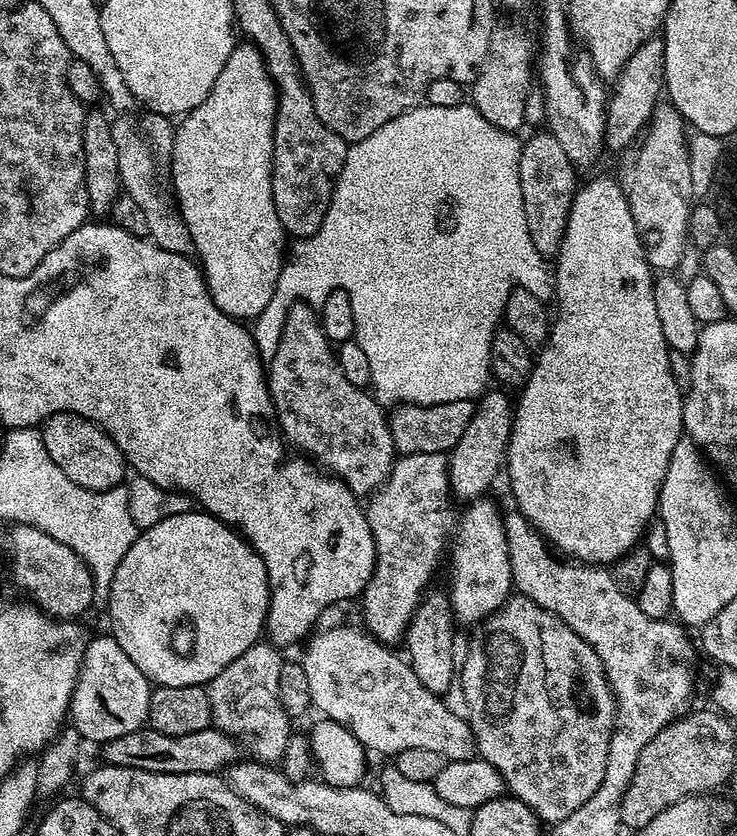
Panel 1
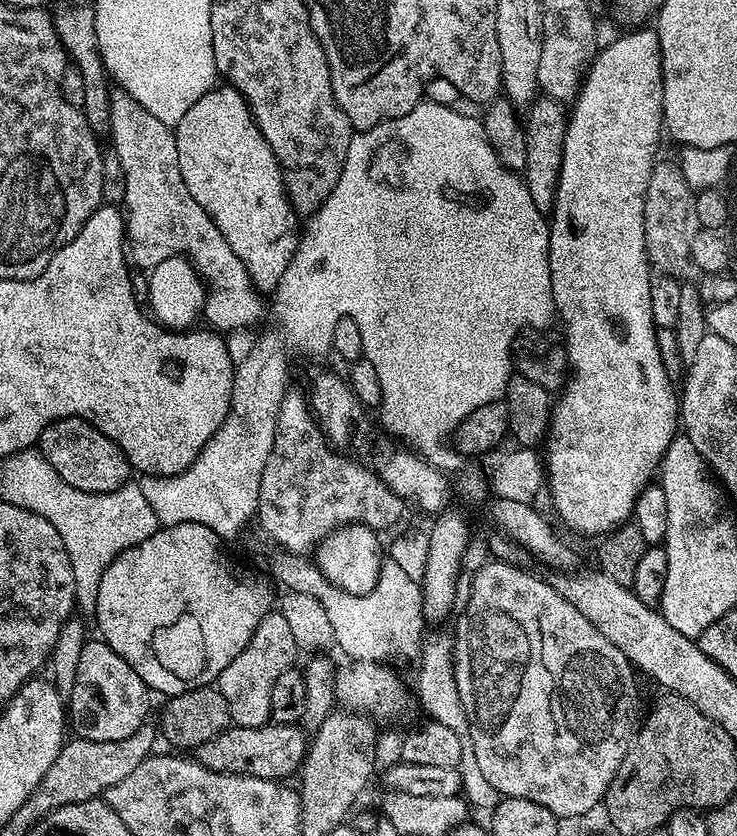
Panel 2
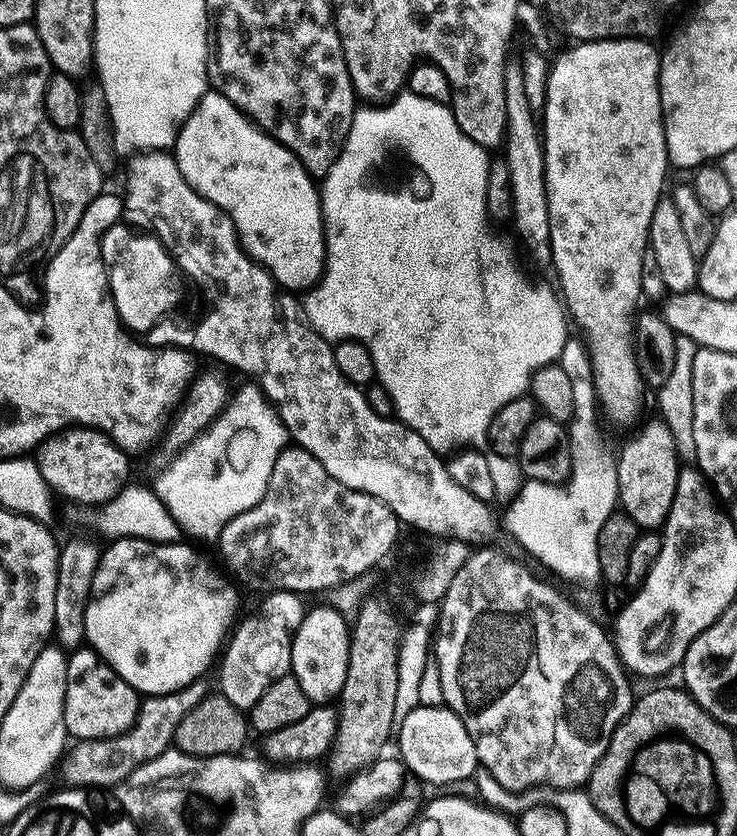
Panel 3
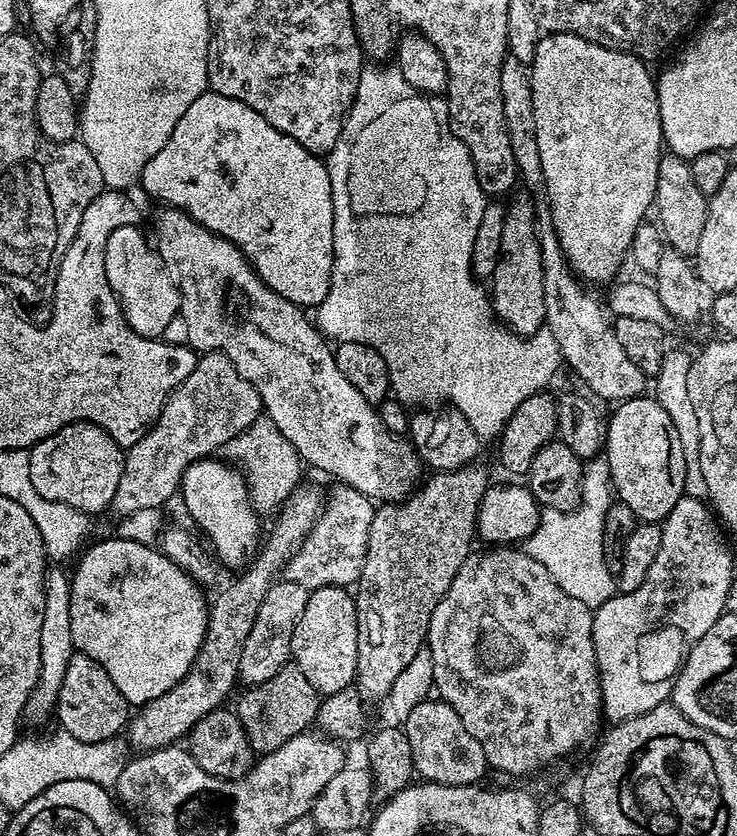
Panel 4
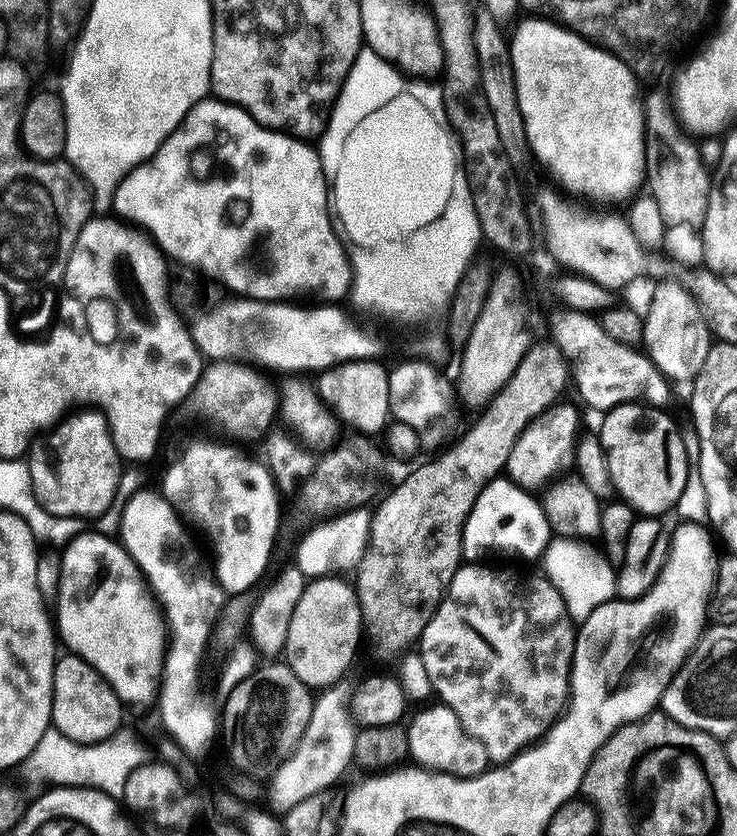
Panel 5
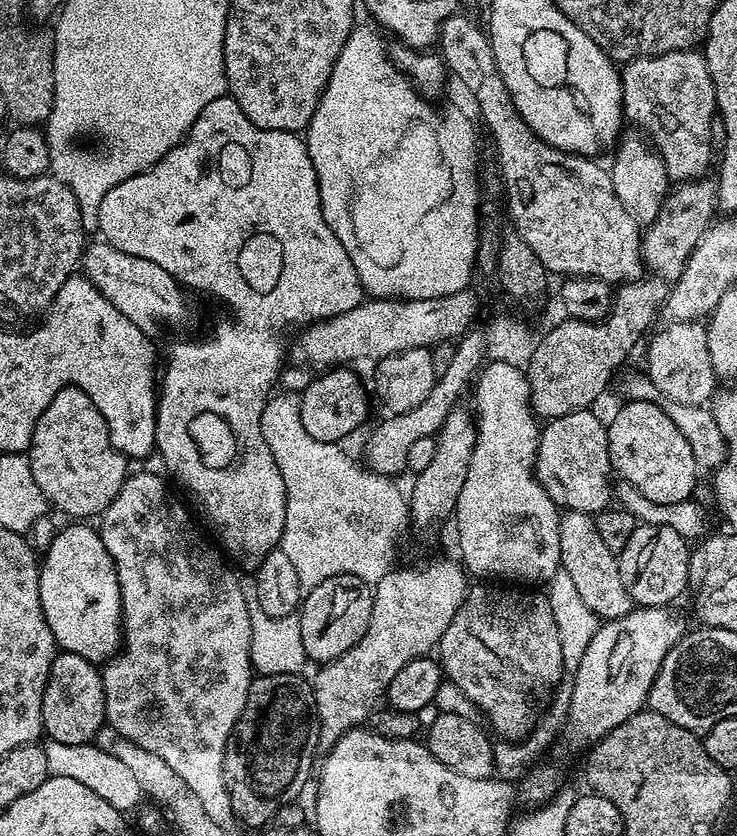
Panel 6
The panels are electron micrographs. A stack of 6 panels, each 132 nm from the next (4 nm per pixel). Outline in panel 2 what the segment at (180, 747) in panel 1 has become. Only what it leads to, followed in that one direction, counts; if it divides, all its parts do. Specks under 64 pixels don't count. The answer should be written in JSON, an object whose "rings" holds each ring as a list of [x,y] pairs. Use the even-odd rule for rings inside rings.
{"rings":[[[269,722],[257,728],[229,726],[222,734],[218,734],[218,738],[202,742],[202,746],[194,750],[194,756],[202,766],[206,766],[206,770],[284,782],[289,779],[287,776],[295,777],[299,773],[308,755],[309,743],[303,727],[295,724]]]}

